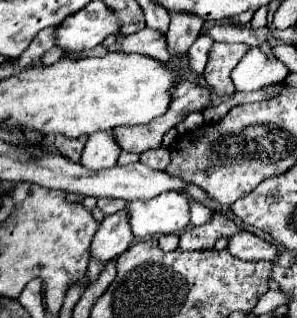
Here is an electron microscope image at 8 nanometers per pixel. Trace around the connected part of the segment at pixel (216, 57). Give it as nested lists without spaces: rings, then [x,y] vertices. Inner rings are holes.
[[[213,43],[209,51],[209,61],[205,67],[205,81],[215,95],[233,95],[235,85],[231,81],[231,71],[247,53],[247,45],[229,45],[229,43]]]

